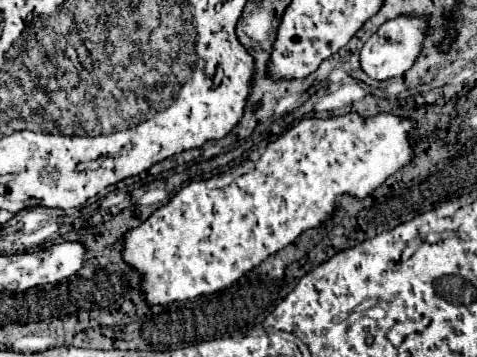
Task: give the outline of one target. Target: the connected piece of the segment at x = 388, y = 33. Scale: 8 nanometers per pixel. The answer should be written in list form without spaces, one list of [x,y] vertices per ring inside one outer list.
[[[399,16],[395,20],[389,20],[385,22],[363,46],[361,50],[361,68],[363,72],[373,78],[373,80],[389,80],[389,78],[395,78],[395,76],[401,76],[405,74],[417,54],[419,54],[419,46],[423,42],[423,30],[425,30],[425,22],[415,18],[415,20],[407,20],[405,16]]]

